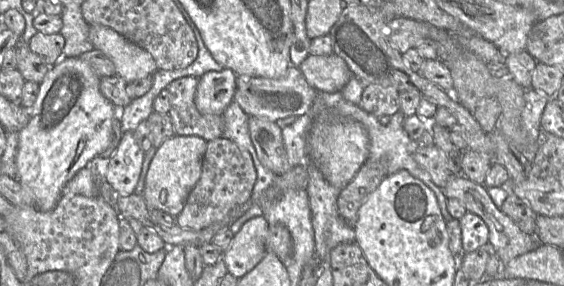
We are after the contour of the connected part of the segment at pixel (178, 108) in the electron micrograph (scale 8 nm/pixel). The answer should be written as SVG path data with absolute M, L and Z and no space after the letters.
M183 77L171 82L167 89L170 93L170 109L174 133L179 136L198 136L206 142L213 141L222 137L223 133L223 116L222 115L205 115L201 114L194 102L199 78Z

